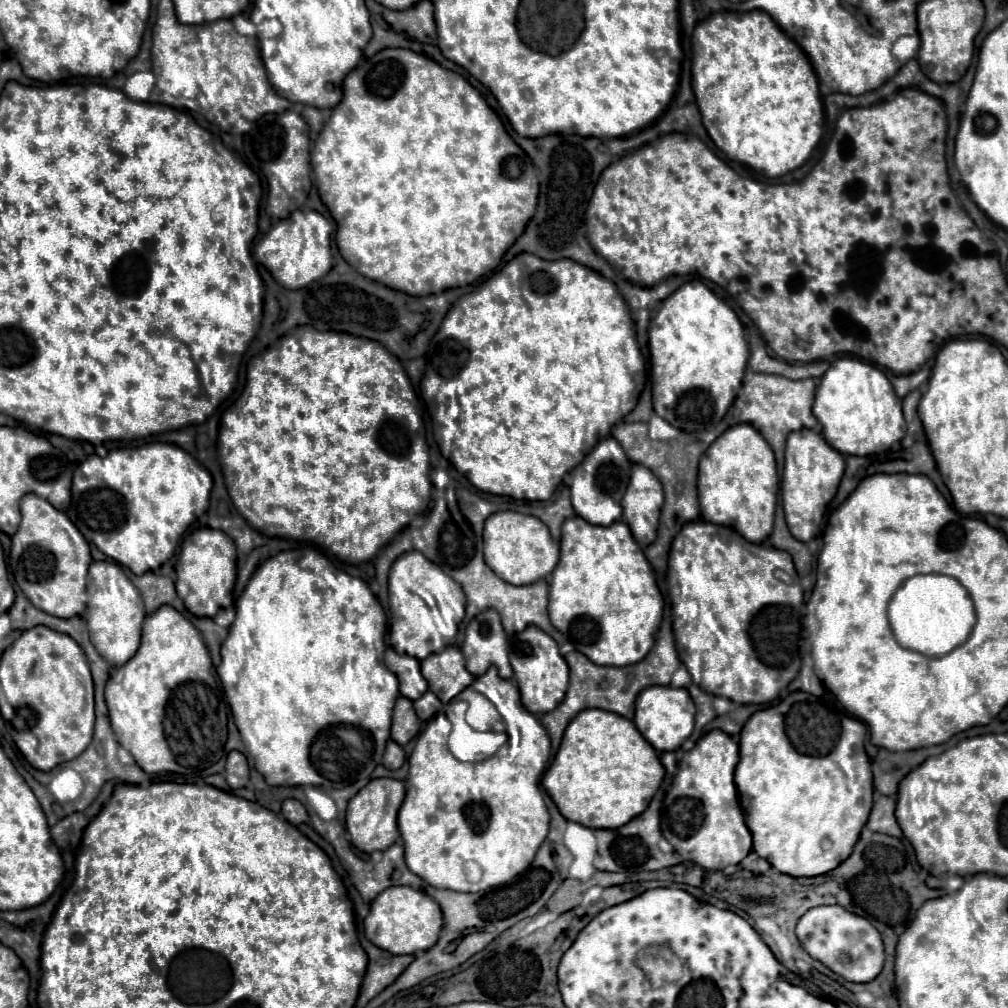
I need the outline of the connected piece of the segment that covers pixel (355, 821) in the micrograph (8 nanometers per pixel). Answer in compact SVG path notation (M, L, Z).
M375 778L369 780L365 788L361 788L347 806L347 832L351 834L351 842L361 852L375 852L375 850L387 850L397 838L397 812L401 808L401 802L405 800L405 784L395 778Z

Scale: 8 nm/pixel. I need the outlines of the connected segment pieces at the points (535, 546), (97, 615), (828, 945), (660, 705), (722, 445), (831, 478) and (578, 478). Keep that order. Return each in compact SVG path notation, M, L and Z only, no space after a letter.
M495 512L485 520L483 553L487 566L505 582L513 586L533 584L553 572L559 558L559 542L551 538L549 528L535 516L521 512Z
M91 562L89 578L87 578L87 594L89 602L83 618L87 620L89 638L97 652L113 666L125 664L139 646L141 638L141 622L145 618L145 608L141 602L141 594L125 576L123 568L117 562Z
M817 906L807 910L797 922L797 938L815 960L849 982L871 982L883 968L885 952L881 934L877 934L869 920L849 914L841 906Z
M651 686L643 690L635 702L635 726L643 738L659 752L679 750L681 744L691 736L695 724L695 704L687 688L673 686Z
M737 424L725 430L701 456L699 504L703 520L729 526L749 542L761 544L771 534L777 490L779 478L773 450L749 424Z
M803 428L789 434L785 448L783 480L781 480L781 498L789 532L797 540L809 542L813 536L822 532L827 507L837 494L843 470L845 470L843 456L837 450L833 450L819 432Z
M615 438L601 440L585 460L571 470L571 502L575 512L589 524L609 526L621 518L621 498L629 484L631 462Z

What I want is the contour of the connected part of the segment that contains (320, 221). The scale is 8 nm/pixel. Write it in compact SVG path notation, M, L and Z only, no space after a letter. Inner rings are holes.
M295 210L289 218L277 220L253 250L255 262L263 264L271 276L285 288L297 290L323 278L331 270L332 221L315 210Z

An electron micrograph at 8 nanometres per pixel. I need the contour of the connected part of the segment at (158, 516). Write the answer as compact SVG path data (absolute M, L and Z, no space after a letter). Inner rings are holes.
M155 442L147 446L111 450L105 458L93 454L79 463L73 474L73 502L67 516L103 554L127 566L133 574L145 574L161 568L161 564L173 556L183 532L207 510L211 486L211 474L179 446Z

